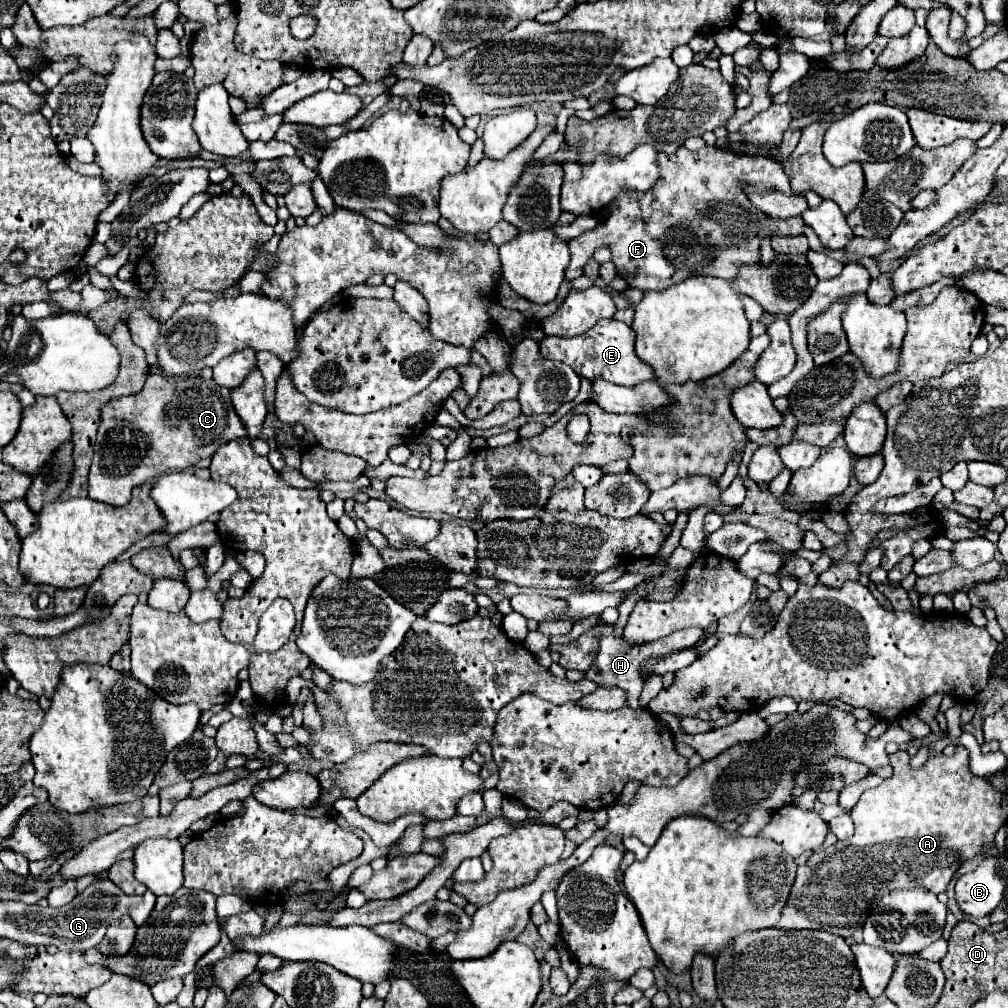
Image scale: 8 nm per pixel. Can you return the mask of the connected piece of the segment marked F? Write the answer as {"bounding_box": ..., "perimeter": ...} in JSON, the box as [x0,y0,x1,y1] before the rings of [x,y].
{"bounding_box":[566,146,804,290],"perimeter":[[[680,146],[674,154],[658,154],[658,166],[662,170],[662,180],[658,180],[658,186],[654,190],[648,190],[646,194],[622,194],[622,198],[614,200],[616,208],[610,212],[610,216],[599,222],[590,234],[580,234],[578,238],[568,240],[568,248],[572,254],[572,260],[566,268],[566,278],[574,280],[582,276],[584,262],[592,258],[594,250],[600,246],[608,246],[612,250],[612,262],[620,274],[628,282],[628,286],[638,290],[664,290],[672,286],[674,282],[680,282],[682,278],[688,278],[690,274],[702,274],[702,276],[718,276],[724,280],[732,280],[738,272],[738,266],[746,262],[760,260],[760,240],[764,236],[774,234],[800,234],[804,232],[802,218],[792,220],[774,220],[762,214],[758,208],[750,204],[746,194],[738,188],[738,182],[746,180],[752,182],[758,190],[782,190],[790,192],[788,178],[782,170],[782,166],[776,160],[762,158],[762,156],[738,156],[730,150],[718,150],[716,146],[704,146],[696,152]]]}

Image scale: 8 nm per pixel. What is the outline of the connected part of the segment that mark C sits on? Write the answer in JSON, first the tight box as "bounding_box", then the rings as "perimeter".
{"bounding_box":[88,374,246,506],"perimeter":[[[148,374],[140,394],[112,400],[102,408],[100,418],[88,496],[110,506],[126,506],[134,486],[164,472],[196,466],[222,444],[246,436],[246,426],[232,406],[230,390],[200,378],[170,382],[160,374]]]}

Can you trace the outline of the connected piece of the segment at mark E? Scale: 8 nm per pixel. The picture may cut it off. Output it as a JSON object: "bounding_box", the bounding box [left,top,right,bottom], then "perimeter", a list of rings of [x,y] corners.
{"bounding_box":[540,318,656,386],"perimeter":[[[612,318],[612,320],[600,320],[586,334],[574,338],[554,338],[554,336],[544,338],[540,344],[540,352],[544,358],[568,364],[578,376],[584,376],[588,380],[602,378],[606,382],[620,384],[620,386],[636,386],[640,382],[654,380],[656,374],[646,362],[636,358],[634,338],[636,334],[630,326]]]}

